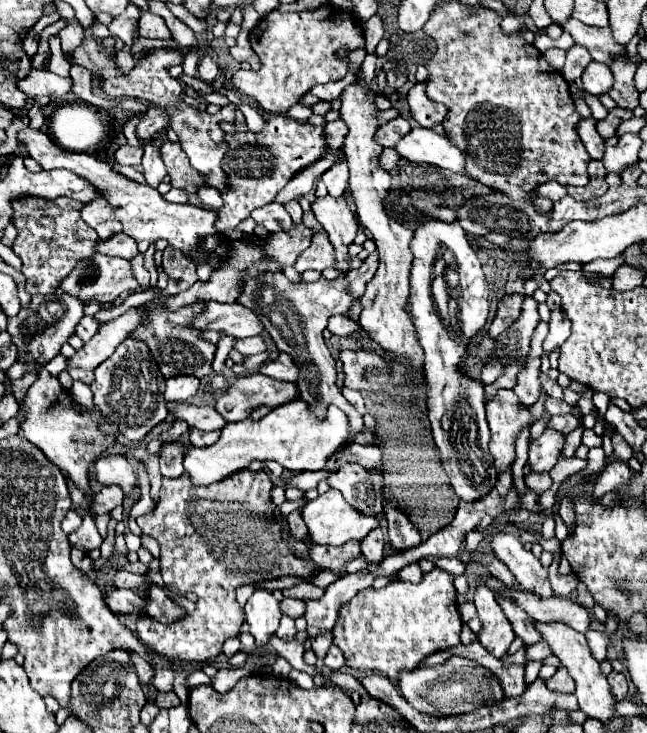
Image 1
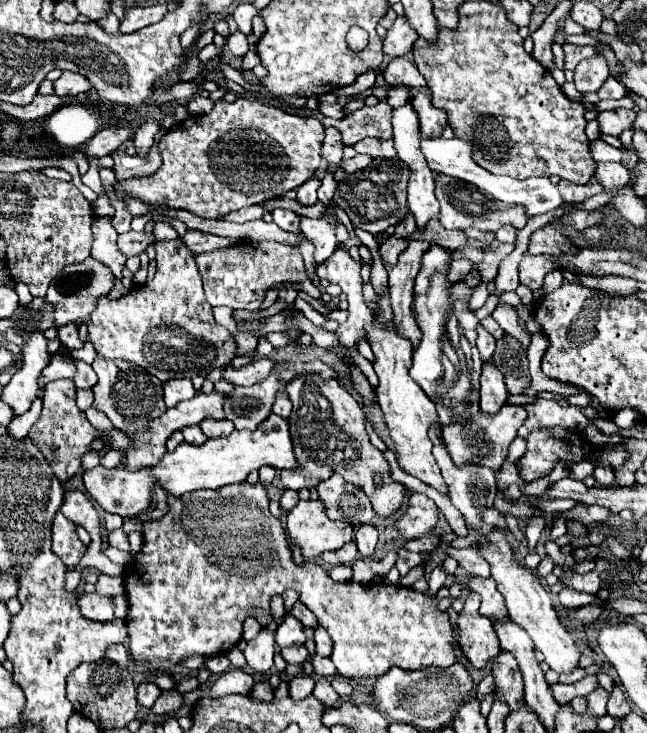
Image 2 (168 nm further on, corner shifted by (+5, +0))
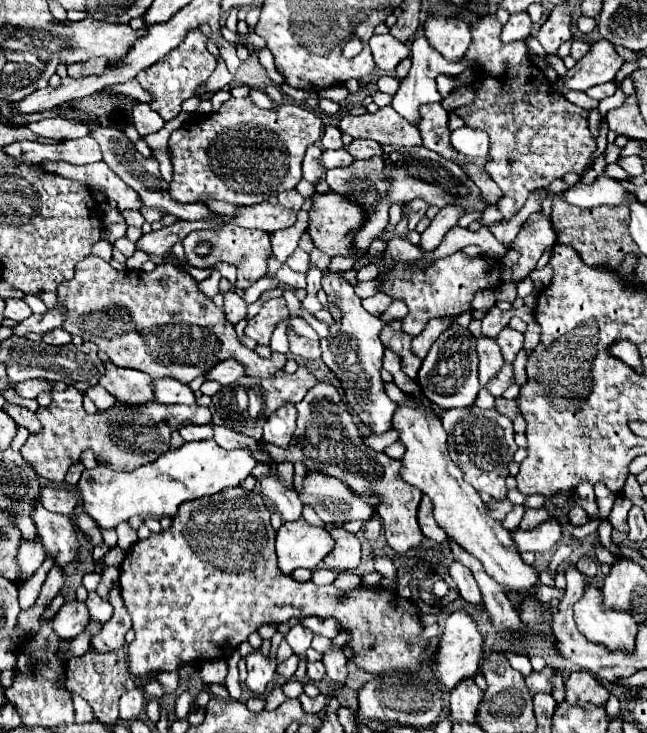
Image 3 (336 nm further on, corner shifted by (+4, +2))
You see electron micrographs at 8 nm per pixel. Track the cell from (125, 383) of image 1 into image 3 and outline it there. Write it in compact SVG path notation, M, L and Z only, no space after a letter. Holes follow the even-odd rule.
M112 361L104 363L104 375L100 385L124 405L146 405L154 401L152 377L136 369L116 367Z

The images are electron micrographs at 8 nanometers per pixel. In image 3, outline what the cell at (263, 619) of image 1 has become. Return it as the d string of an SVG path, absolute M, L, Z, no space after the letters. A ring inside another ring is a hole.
M260 651L248 653L246 655L246 665L248 665L248 677L246 677L246 685L252 693L262 695L268 687L268 683L274 679L276 675L276 663L274 659L262 655Z

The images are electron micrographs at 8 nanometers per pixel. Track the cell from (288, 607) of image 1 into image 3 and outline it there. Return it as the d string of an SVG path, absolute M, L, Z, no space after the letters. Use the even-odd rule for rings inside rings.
M304 617L300 623L308 629L312 629L316 635L324 635L328 639L338 635L338 621L334 619L320 619L320 617Z

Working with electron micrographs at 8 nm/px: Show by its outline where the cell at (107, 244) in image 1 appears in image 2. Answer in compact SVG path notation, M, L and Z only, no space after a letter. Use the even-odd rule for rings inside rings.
M129 231L125 235L119 235L119 249L125 257L133 257L133 255L141 255L143 251L147 251L147 247L153 245L155 241L157 237L153 233Z

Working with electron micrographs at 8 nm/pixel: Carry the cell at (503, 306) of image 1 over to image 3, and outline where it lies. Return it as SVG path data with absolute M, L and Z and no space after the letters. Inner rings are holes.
M506 327L502 329L502 333L498 333L496 337L500 349L502 349L502 355L504 355L504 361L506 363L512 363L516 353L520 351L520 347L524 345L524 335L512 327Z

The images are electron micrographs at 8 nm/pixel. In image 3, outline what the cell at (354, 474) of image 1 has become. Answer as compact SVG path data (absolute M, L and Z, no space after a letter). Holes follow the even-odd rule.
M324 473L306 475L304 493L300 495L300 499L302 503L312 505L324 523L332 525L354 519L368 521L374 515L374 509L344 481Z

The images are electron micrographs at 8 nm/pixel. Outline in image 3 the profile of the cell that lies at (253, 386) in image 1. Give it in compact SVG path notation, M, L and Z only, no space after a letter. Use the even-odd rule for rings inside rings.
M64 381L54 383L52 387L52 403L48 407L40 407L36 411L42 433L34 433L28 437L24 447L20 449L24 461L32 463L36 473L44 479L54 479L54 483L64 483L66 471L70 465L74 465L80 459L80 453L84 449L92 449L96 459L104 465L108 465L114 471L134 471L140 465L146 465L154 459L158 459L164 451L170 449L170 435L172 431L184 427L184 425L206 425L210 423L210 409L202 405L162 405L162 403L150 403L150 405L114 405L106 409L102 415L88 415L82 407L82 393L74 385L66 385Z

